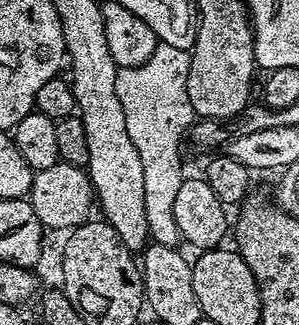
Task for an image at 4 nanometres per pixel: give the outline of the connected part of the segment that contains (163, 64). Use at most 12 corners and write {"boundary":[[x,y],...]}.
{"boundary":[[187,49],[117,68],[142,159],[148,235],[177,247],[180,140],[194,124]]}

